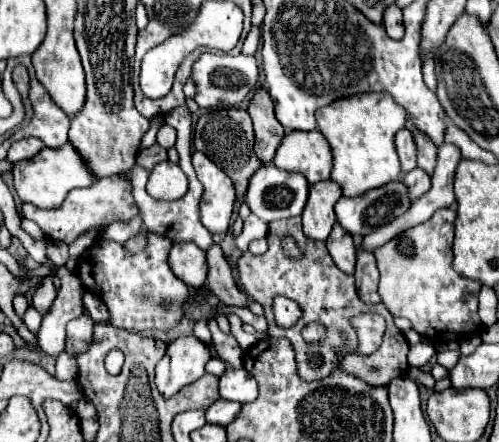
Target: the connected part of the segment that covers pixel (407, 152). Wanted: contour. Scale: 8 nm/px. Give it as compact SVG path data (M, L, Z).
M401 129L395 135L395 147L401 159L401 169L403 173L411 171L413 167L417 167L417 147L415 147L415 139L413 133L409 129Z

